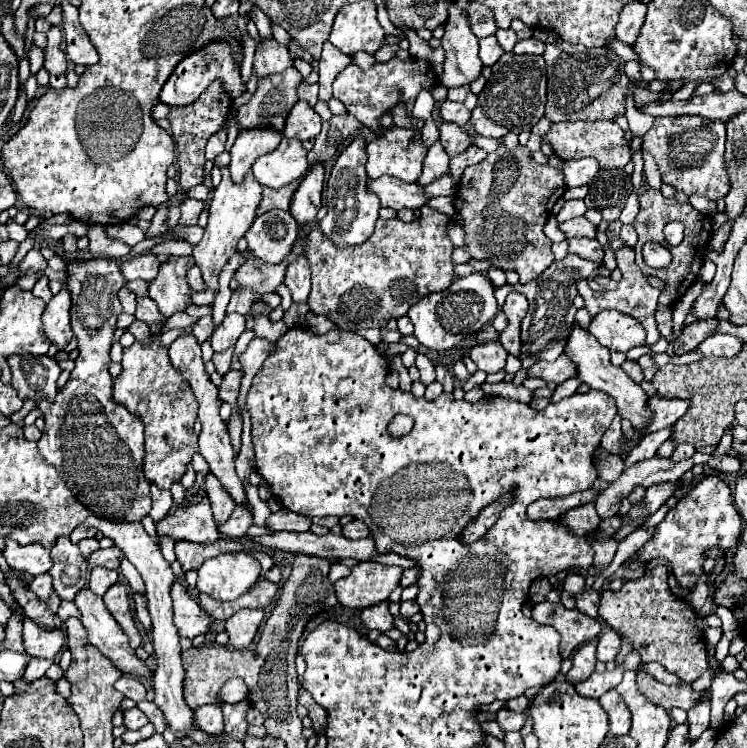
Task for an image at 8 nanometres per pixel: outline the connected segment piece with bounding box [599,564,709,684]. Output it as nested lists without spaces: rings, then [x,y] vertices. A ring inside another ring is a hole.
[[[663,564],[647,570],[647,574],[639,580],[625,582],[619,592],[603,592],[599,606],[599,616],[607,624],[613,624],[611,628],[631,642],[633,650],[641,654],[641,662],[657,662],[687,684],[697,680],[709,668],[707,648],[703,646],[705,636],[695,626],[695,614],[697,612],[691,610],[685,600],[671,594],[667,586],[667,566]]]

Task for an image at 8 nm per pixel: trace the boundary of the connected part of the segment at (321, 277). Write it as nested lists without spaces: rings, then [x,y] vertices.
[[[423,206],[421,218],[409,224],[391,218],[377,220],[375,232],[363,246],[349,246],[339,250],[315,226],[303,244],[313,272],[313,286],[309,294],[309,308],[313,302],[315,314],[327,316],[341,330],[383,328],[391,318],[401,318],[419,302],[419,298],[445,290],[455,280],[455,264],[451,260],[453,242],[447,236],[449,216]]]

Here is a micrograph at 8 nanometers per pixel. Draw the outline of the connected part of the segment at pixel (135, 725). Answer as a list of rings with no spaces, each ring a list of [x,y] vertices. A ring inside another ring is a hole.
[[[131,708],[131,710],[125,710],[123,712],[123,724],[125,724],[127,730],[139,730],[147,722],[149,722],[147,716],[139,708]]]

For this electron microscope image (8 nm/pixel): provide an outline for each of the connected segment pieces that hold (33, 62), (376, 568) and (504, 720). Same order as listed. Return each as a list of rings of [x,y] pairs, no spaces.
[[[37,46],[29,48],[29,66],[31,66],[31,74],[37,76],[37,72],[43,68],[43,50]]]
[[[361,562],[353,566],[347,578],[335,582],[337,598],[341,606],[351,610],[363,610],[389,598],[397,588],[403,568],[383,566],[377,562]]]
[[[503,708],[503,710],[497,712],[497,724],[499,724],[505,732],[519,732],[519,730],[523,728],[525,720],[527,720],[525,714],[517,714],[517,712],[507,710],[507,708]]]

